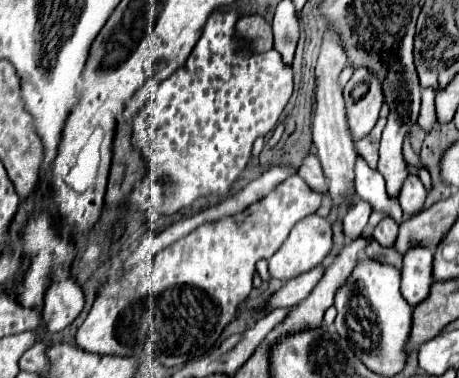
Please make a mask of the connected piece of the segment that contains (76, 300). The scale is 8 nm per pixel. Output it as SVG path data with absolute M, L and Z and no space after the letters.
M67 277L55 285L51 285L45 295L43 305L43 329L45 331L61 331L69 325L83 309L83 291L75 283L75 279Z

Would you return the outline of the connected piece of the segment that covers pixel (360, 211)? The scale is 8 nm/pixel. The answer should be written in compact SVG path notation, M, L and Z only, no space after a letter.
M357 201L357 203L345 213L345 217L343 217L343 233L345 233L345 239L347 239L349 243L363 233L369 215L371 215L371 205L365 203L365 201Z

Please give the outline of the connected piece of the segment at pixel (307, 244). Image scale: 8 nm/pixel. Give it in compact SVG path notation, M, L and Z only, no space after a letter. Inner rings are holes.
M317 213L301 219L289 233L289 237L285 239L285 243L277 249L277 253L269 259L269 273L275 279L281 281L289 281L317 265L321 265L321 261L325 259L325 255L331 251L331 223L323 217L319 217Z

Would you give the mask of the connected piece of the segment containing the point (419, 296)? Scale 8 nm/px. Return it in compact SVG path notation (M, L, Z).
M411 247L403 255L403 269L401 269L401 293L409 301L409 305L417 305L429 293L433 283L431 279L431 261L433 251L427 247Z

